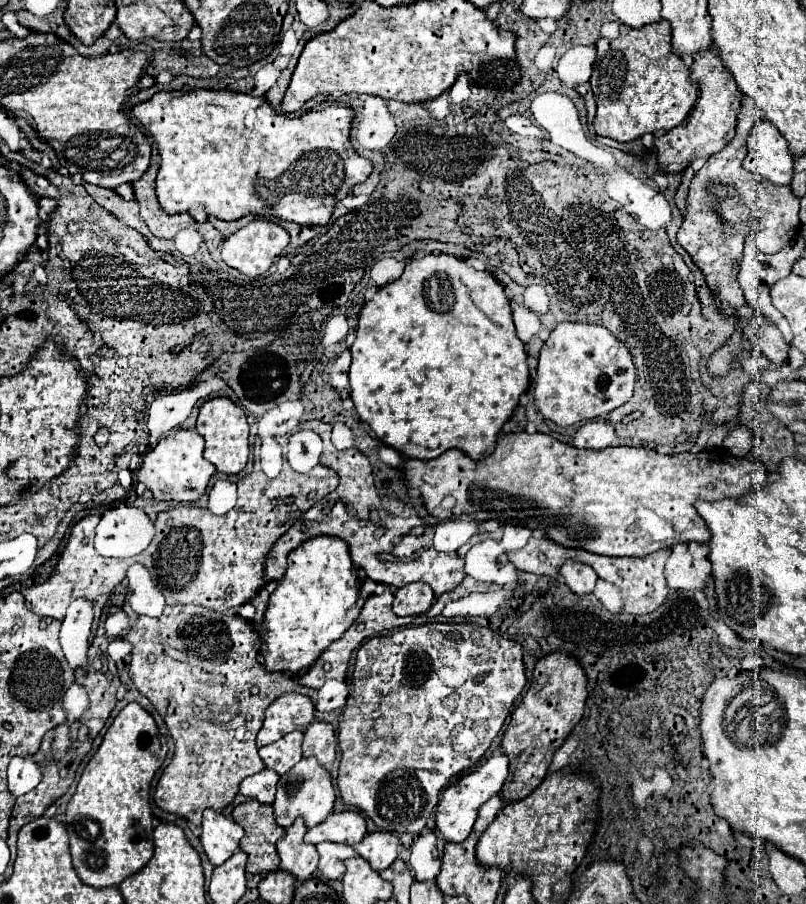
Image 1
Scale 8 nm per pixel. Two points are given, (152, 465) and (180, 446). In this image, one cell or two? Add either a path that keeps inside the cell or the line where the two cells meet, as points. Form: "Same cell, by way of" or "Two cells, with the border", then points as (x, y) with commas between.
Same cell, by way of (176, 457)

